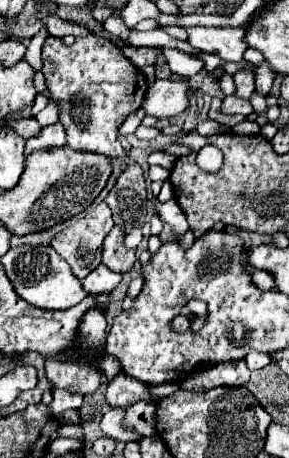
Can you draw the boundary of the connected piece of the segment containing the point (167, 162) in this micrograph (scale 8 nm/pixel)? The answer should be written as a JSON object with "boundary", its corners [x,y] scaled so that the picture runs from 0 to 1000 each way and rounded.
{"boundary":[[[526,332],[526,336],[512,341],[512,358],[547,358],[547,362],[561,362],[561,367],[574,367],[574,371],[595,371],[602,349],[609,349],[609,341],[581,341],[581,336],[567,336],[567,332]]]}

